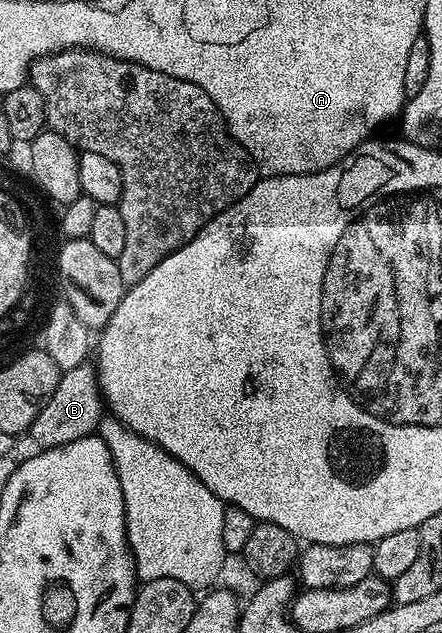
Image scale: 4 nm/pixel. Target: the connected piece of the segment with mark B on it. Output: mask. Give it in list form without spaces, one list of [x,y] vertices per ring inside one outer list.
[[[86,364],[62,373],[59,384],[55,384],[55,392],[51,392],[51,400],[43,404],[27,434],[33,437],[34,447],[50,450],[90,437],[100,427],[102,417],[103,399],[101,385],[97,383],[97,371],[92,365]]]

